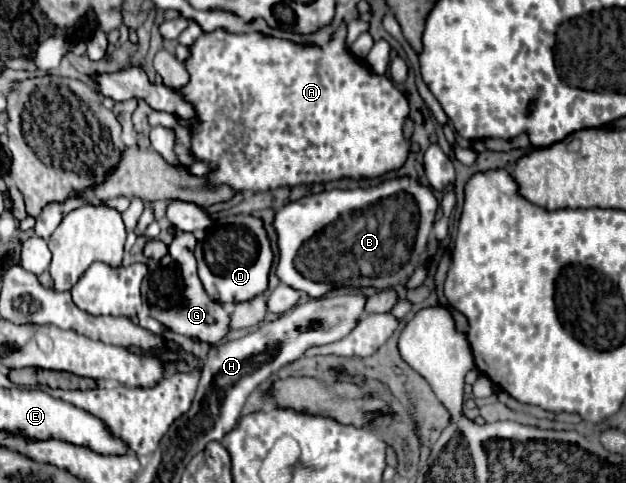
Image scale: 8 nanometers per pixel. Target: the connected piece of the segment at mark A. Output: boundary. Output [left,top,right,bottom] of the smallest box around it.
[179,24,409,192]

